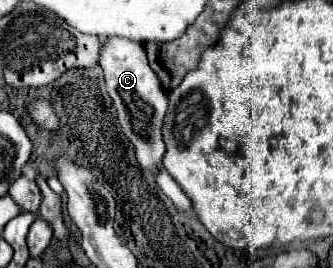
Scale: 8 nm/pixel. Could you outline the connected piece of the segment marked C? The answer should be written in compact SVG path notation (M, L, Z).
M108 37L102 41L98 65L104 69L106 91L118 111L122 133L134 145L136 161L142 169L156 175L166 153L166 145L162 139L162 121L168 109L168 93L162 89L162 85L150 85L148 59L142 43L134 43L124 37Z

